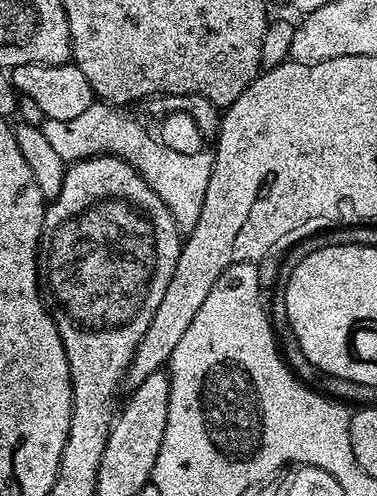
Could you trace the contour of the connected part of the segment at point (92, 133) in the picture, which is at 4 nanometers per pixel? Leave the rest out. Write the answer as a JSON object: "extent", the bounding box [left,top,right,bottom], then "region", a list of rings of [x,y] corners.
{"extent":[42,103,213,230],"region":[[[93,103],[82,115],[66,119],[65,122],[45,120],[42,128],[46,140],[52,144],[54,151],[58,151],[58,155],[62,155],[65,163],[105,155],[120,157],[143,175],[146,183],[150,183],[158,199],[162,199],[170,215],[174,215],[181,230],[192,229],[194,223],[198,223],[198,215],[202,215],[202,199],[206,199],[206,187],[210,183],[213,158],[211,152],[179,154],[155,136],[152,138],[144,130],[143,123],[135,121],[128,111],[107,103]]]}

